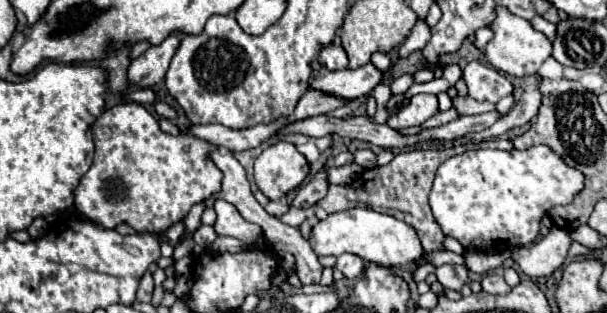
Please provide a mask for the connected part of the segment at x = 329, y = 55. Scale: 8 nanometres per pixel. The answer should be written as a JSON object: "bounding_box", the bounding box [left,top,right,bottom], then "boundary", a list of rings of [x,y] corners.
{"bounding_box":[319,42,347,70],"boundary":[[[331,42],[319,52],[319,62],[327,70],[343,70],[343,68],[347,68],[347,54],[341,44]]]}

